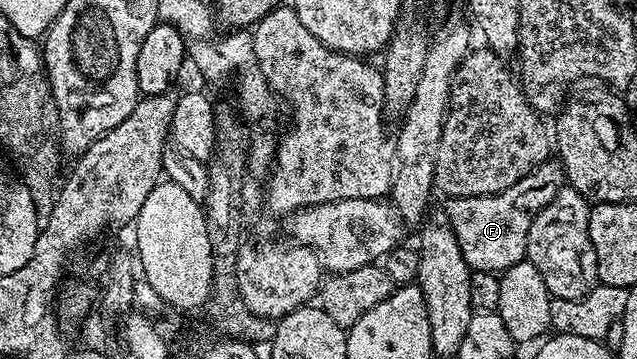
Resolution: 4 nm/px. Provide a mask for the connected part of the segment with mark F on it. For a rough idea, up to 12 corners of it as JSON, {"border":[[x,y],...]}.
{"border":[[547,160],[504,192],[450,198],[471,271],[523,261],[532,220],[562,190]]}

